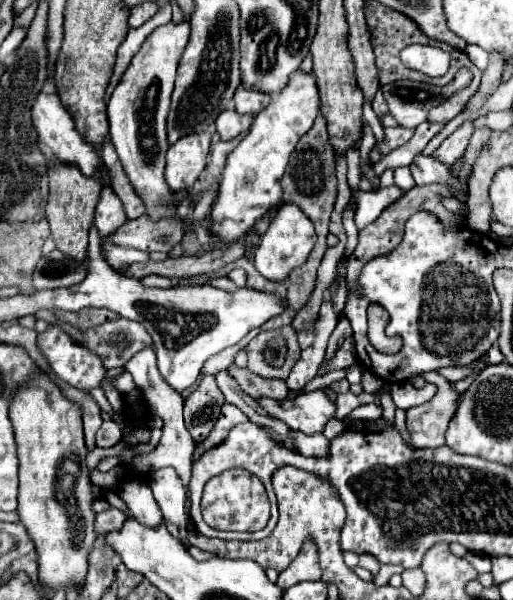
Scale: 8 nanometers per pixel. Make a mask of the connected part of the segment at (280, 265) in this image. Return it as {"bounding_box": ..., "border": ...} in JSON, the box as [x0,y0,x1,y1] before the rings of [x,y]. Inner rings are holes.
{"bounding_box":[254,204,316,280],"border":[[[284,204],[272,218],[264,236],[260,238],[260,244],[254,254],[254,266],[268,280],[284,280],[290,270],[306,262],[310,250],[314,248],[314,242],[316,242],[316,232],[314,232],[312,220],[304,212],[300,212],[298,206]]]}

